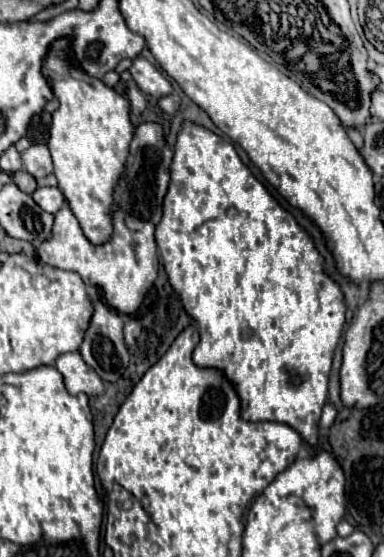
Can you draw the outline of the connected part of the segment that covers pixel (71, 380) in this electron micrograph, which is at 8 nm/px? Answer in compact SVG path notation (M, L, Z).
M80 352L62 354L56 360L56 368L62 372L70 394L80 394L80 392L84 392L88 396L102 394L104 386L102 386L100 376L82 360Z

